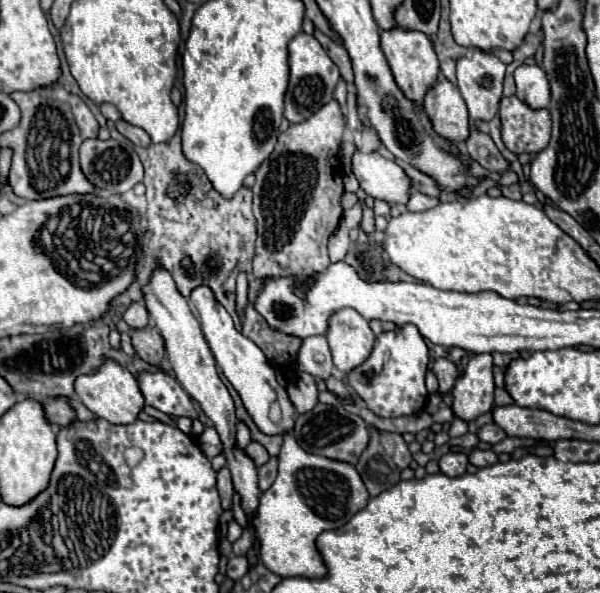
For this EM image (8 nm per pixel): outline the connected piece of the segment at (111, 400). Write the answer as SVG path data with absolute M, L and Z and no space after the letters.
M107 358L93 374L81 374L75 378L75 392L79 400L95 414L113 424L129 424L137 420L137 414L143 410L145 400L141 398L141 390L137 390L137 380L133 374L123 368L119 362Z

